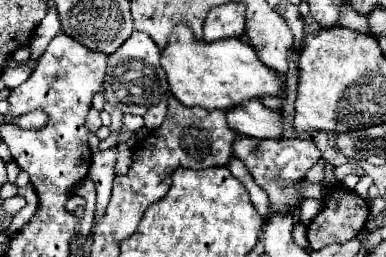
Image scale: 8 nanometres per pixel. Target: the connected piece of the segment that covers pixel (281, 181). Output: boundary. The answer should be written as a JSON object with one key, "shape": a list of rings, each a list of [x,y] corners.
{"shape":[[[240,134],[234,144],[234,154],[246,164],[254,182],[268,194],[274,212],[292,212],[300,206],[302,194],[298,184],[306,178],[306,172],[322,158],[322,152],[310,140],[254,140]]]}

